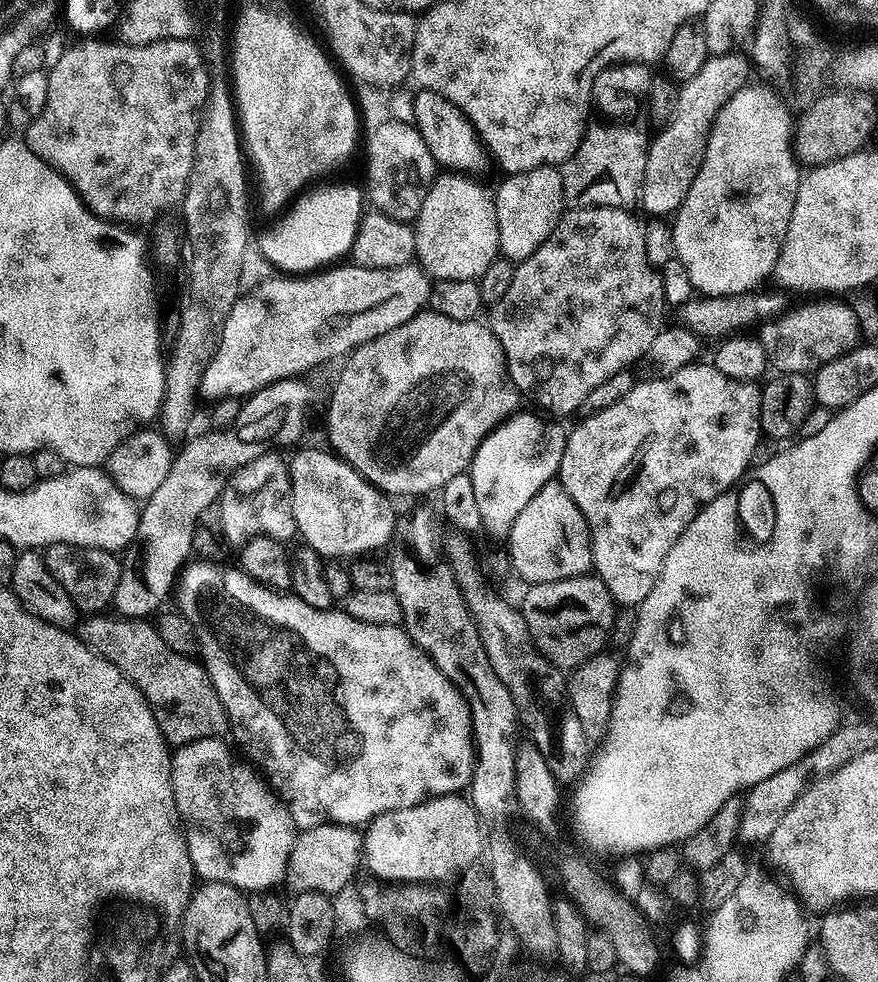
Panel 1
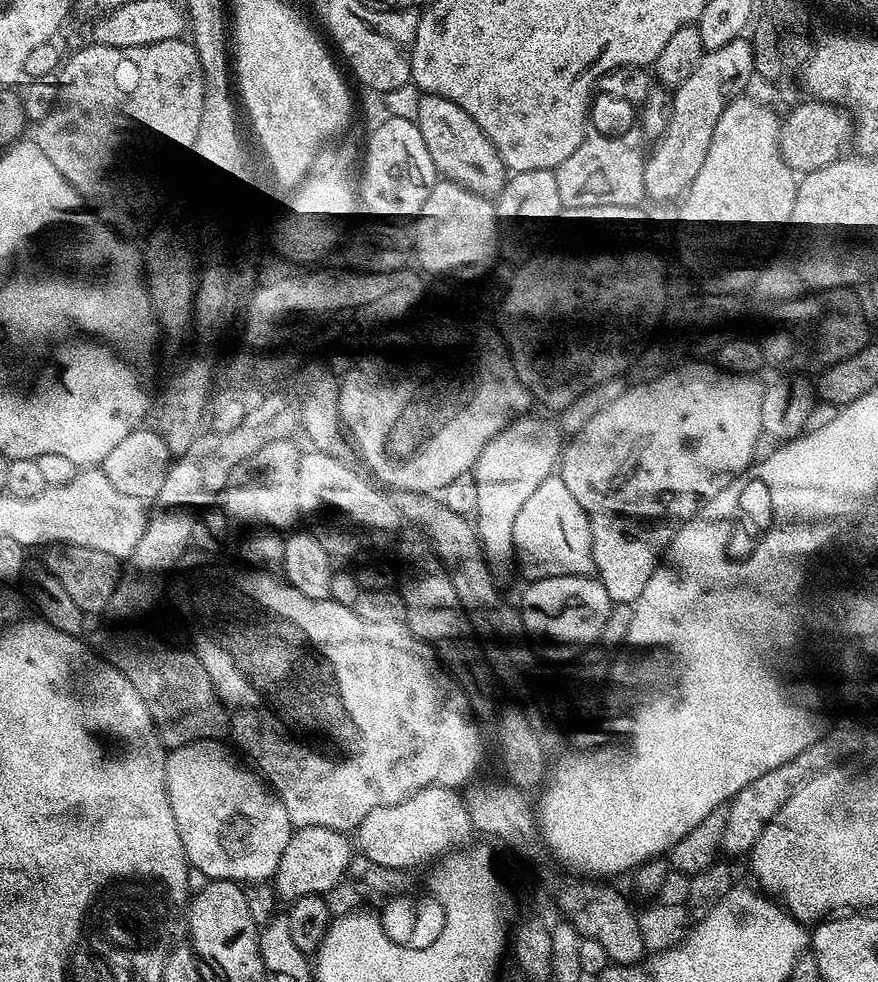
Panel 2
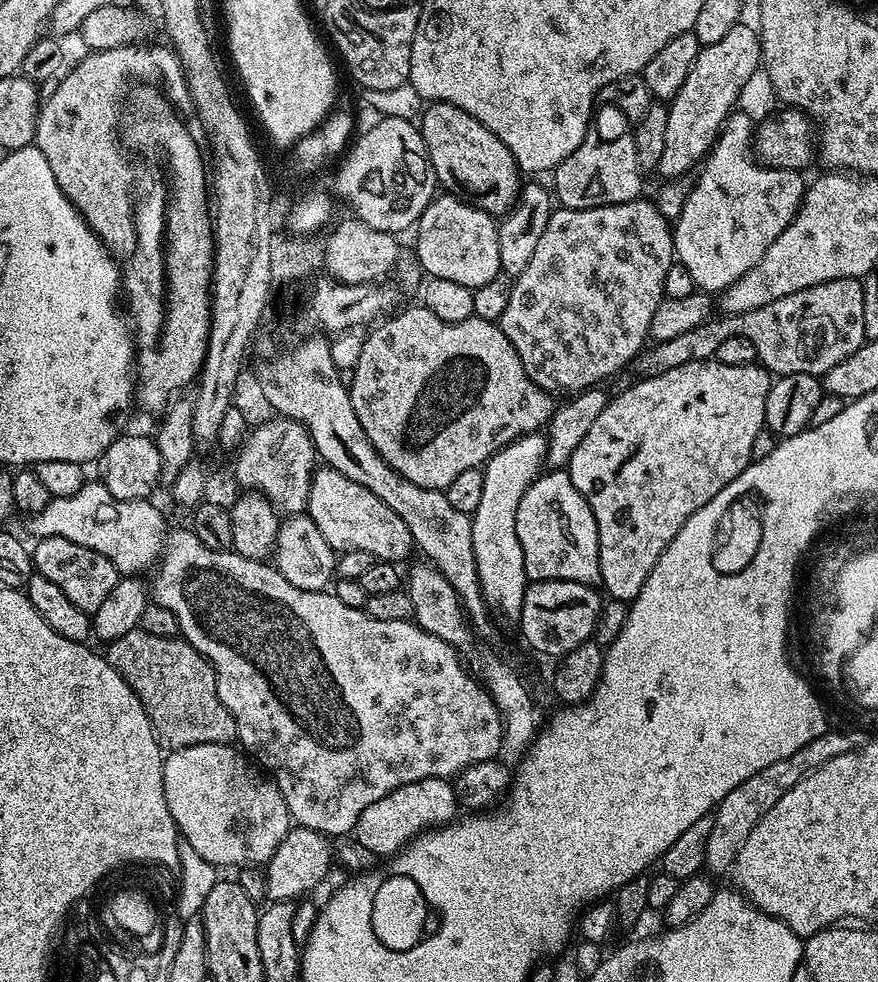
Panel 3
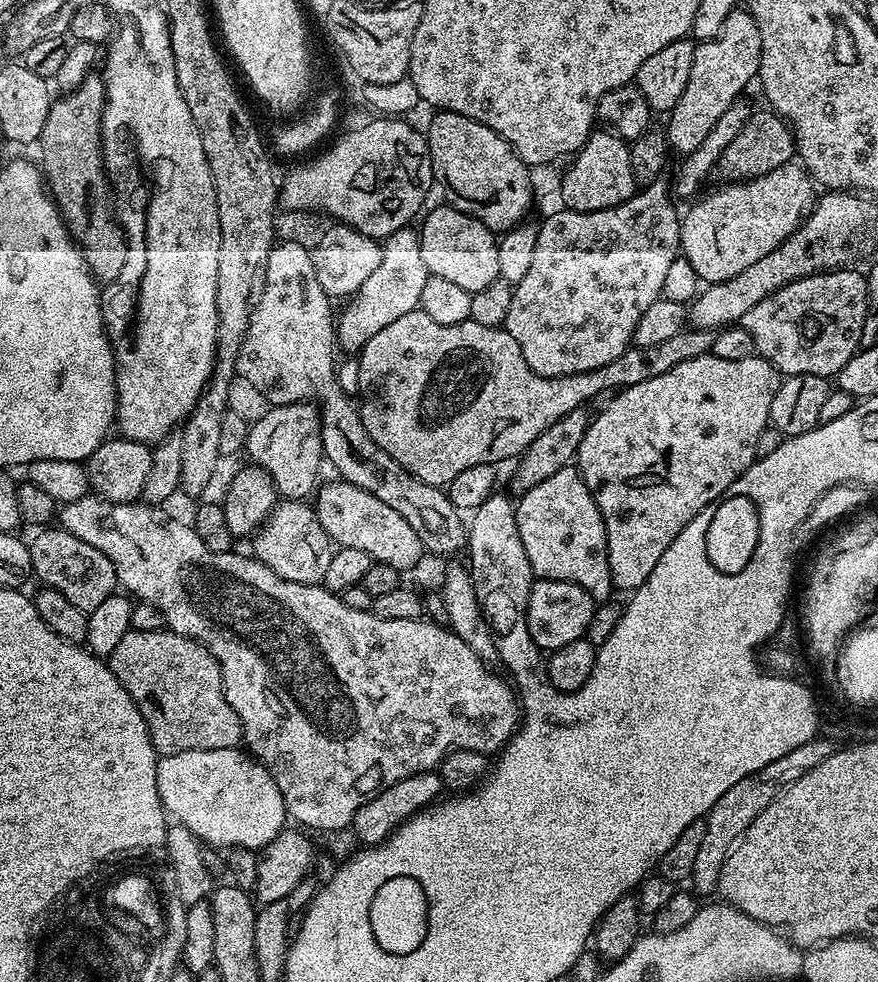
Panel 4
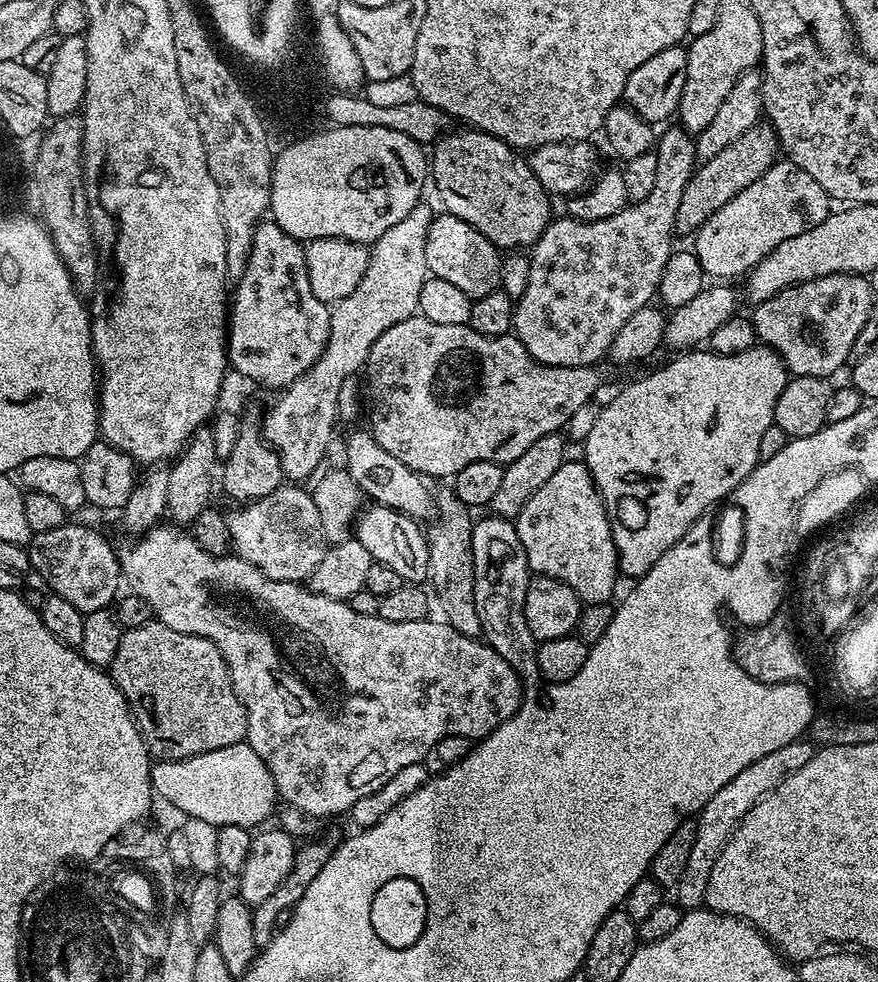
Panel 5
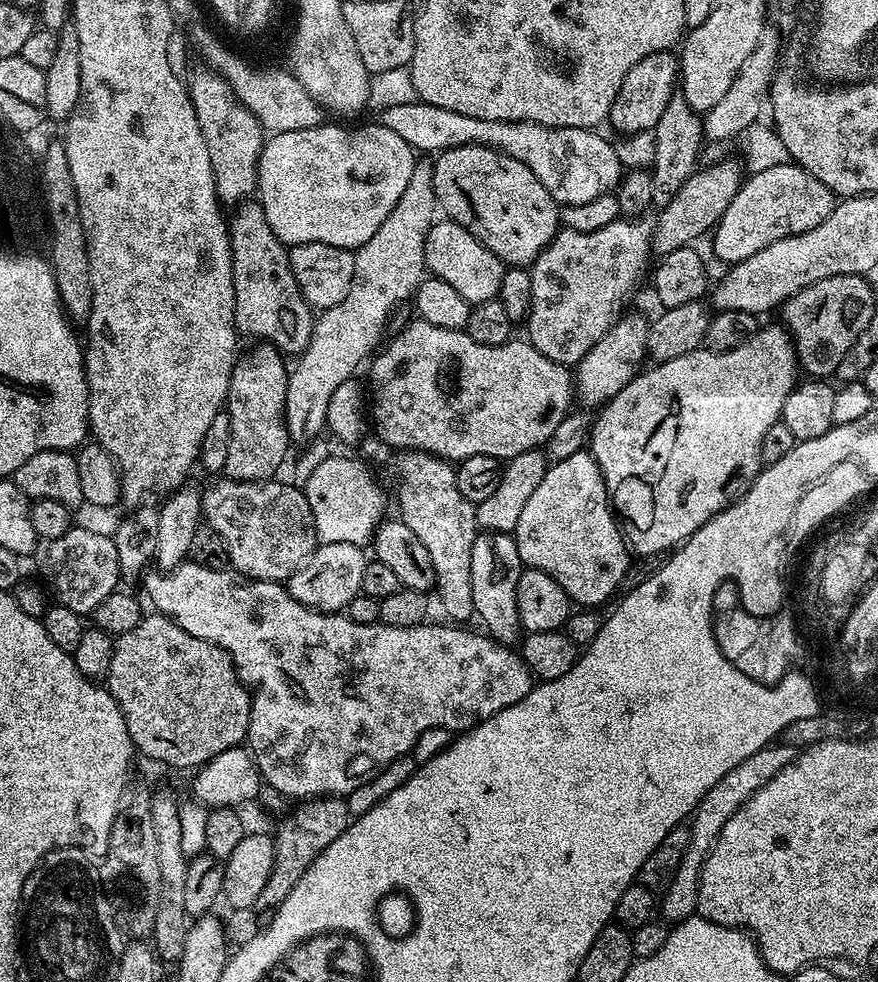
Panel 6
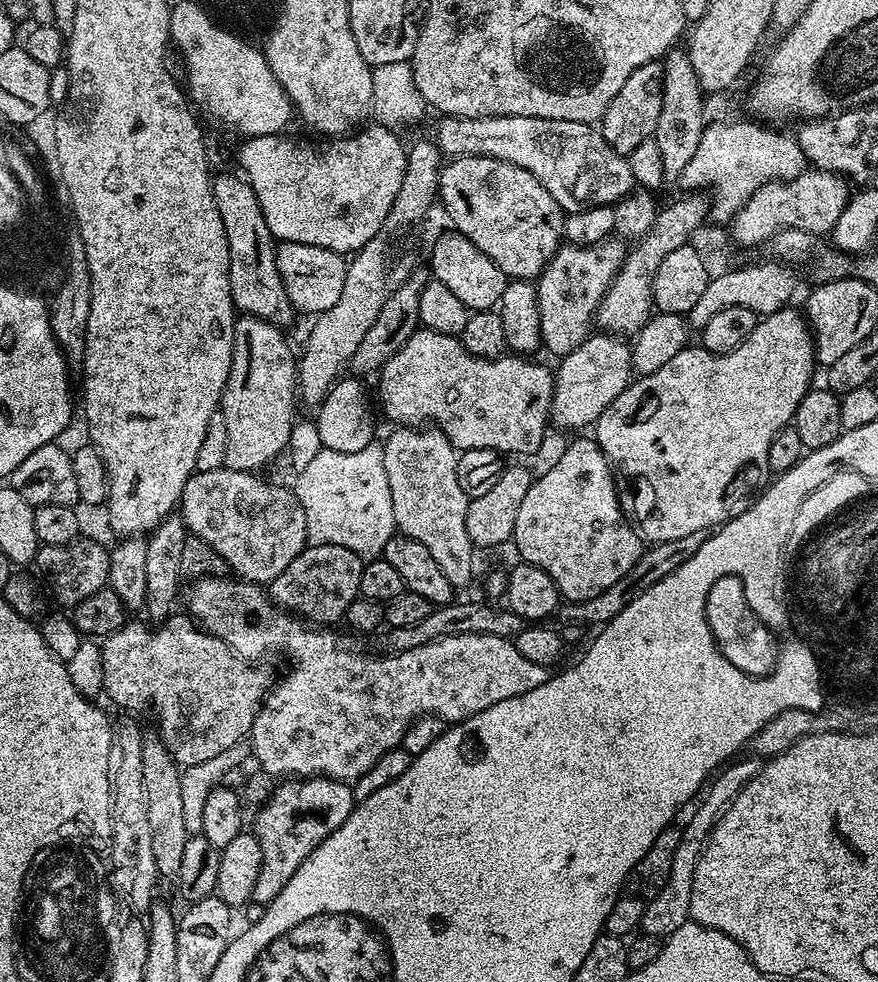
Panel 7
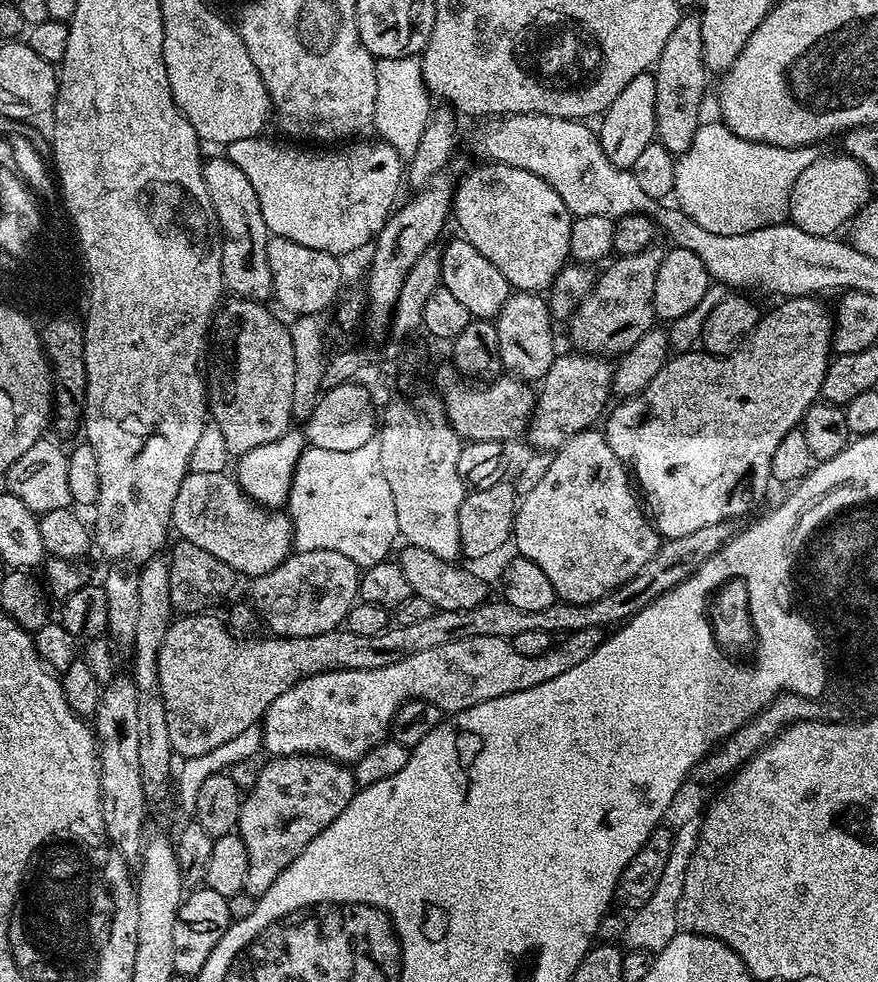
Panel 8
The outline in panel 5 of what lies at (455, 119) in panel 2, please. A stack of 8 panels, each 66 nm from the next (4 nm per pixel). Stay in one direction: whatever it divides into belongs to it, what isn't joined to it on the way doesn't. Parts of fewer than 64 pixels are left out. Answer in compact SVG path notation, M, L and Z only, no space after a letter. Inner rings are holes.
M464 130L468 132L452 132L440 137L435 141L434 147L430 152L430 180L434 185L436 183L436 192L440 195L440 200L444 203L443 211L449 216L457 216L462 218L462 222L470 222L470 226L474 226L474 230L478 230L478 234L485 236L498 250L528 250L536 243L536 240L544 233L546 226L553 219L552 204L550 201L550 193L544 189L542 182L538 182L538 178L530 170L527 159L517 149L511 148L504 140L492 136L489 132L481 132L479 130Z

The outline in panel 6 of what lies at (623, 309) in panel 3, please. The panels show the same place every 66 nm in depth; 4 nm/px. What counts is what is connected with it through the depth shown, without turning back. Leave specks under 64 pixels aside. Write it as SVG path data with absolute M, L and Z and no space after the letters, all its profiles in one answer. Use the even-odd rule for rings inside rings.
M677 94L670 98L670 106L666 106L666 114L658 118L655 126L654 162L652 163L652 181L654 182L653 205L663 206L682 190L682 182L698 171L700 147L706 144L704 122L699 112L693 112L683 95ZM621 218L602 226L602 230L579 232L561 227L555 238L538 254L530 266L530 306L526 317L529 344L559 364L575 366L594 344L610 330L625 311L624 299L636 288L636 283L649 271L648 259L653 259L652 226L648 218Z

